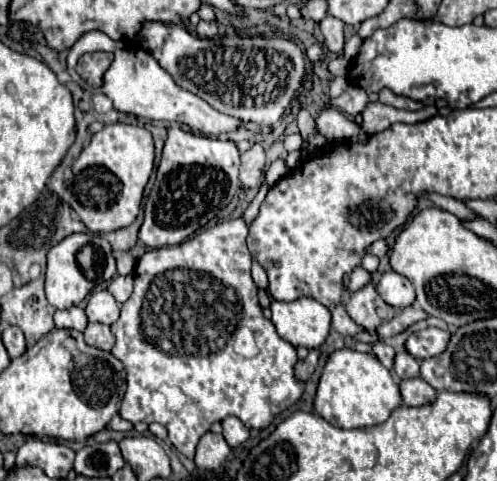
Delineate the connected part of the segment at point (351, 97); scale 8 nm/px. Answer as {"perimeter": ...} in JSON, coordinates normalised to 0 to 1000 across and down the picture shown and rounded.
{"perimeter":[[[706,177],[686,202],[666,206],[666,222],[682,222],[702,239],[722,239],[734,227],[738,214],[742,214],[738,193],[726,181],[714,181],[714,177]]]}

